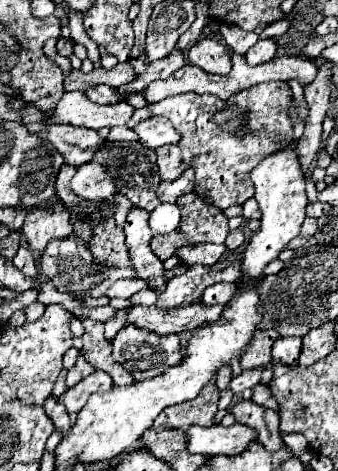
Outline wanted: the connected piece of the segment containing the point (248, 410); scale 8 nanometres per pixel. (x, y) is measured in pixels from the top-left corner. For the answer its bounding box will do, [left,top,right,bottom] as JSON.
[214,401,284,451]

